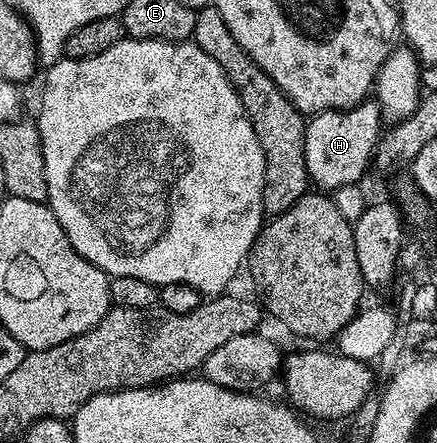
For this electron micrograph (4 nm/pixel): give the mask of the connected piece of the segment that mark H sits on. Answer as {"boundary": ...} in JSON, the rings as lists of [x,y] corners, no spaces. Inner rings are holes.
{"boundary":[[[366,99],[350,109],[327,109],[310,116],[305,126],[305,162],[310,182],[321,191],[358,184],[369,165],[371,169],[382,132],[381,109],[373,99]]]}

